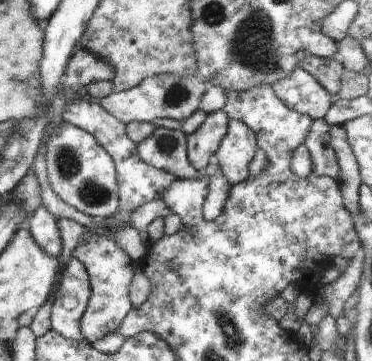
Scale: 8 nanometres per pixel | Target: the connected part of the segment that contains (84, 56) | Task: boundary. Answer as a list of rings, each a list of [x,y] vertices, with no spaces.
[[[81,47],[69,58],[62,79],[65,80],[64,97],[73,101],[86,96],[86,85],[94,81],[111,80],[115,75],[112,65],[103,58]]]

